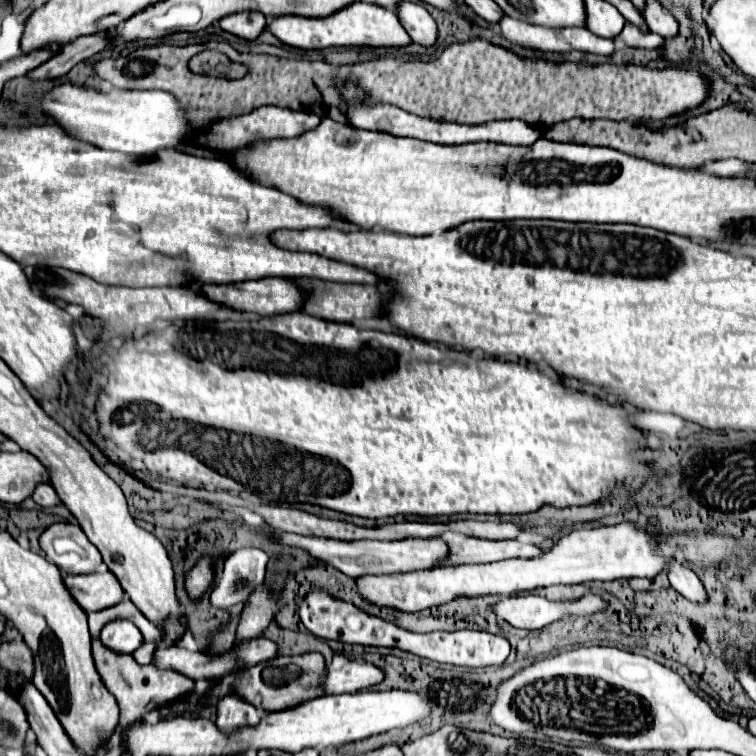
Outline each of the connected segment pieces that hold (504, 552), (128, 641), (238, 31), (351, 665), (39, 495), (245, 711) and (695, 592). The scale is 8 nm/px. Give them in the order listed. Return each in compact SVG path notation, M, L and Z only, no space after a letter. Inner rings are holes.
M464 539L462 543L454 545L450 543L448 545L448 551L452 551L452 563L448 563L448 567L452 565L462 565L462 563L490 563L490 561L500 561L500 559L512 559L512 557L536 557L540 555L542 551L534 545L528 545L528 543L520 543L516 539L504 539L504 541L484 541L484 539Z
M116 619L102 629L100 641L104 643L104 647L112 647L112 651L116 653L134 653L142 643L142 633L134 623Z
M244 11L238 15L228 15L220 19L220 27L240 39L254 41L260 37L260 33L266 29L266 19L262 13L254 11Z
M348 661L344 667L336 671L328 669L324 691L326 695L356 693L382 683L382 679L384 679L384 673L380 667L366 661Z
M48 483L38 485L36 491L34 491L34 495L32 495L32 499L34 499L40 507L56 507L58 501L60 501L58 495L56 495L56 491L54 491L54 487L48 485Z
M228 695L228 699L220 699L216 705L216 725L224 733L232 733L238 727L254 727L258 721L258 711L254 707L248 707L248 703L240 703L236 695Z
M672 563L672 567L668 567L668 581L676 591L680 591L690 601L706 599L706 591L696 573L684 567L682 563Z

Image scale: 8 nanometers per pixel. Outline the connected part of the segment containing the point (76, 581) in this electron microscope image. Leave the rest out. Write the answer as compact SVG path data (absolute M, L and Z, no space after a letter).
M110 571L72 575L72 577L66 577L64 583L86 613L112 607L120 603L124 597L124 589L120 587L116 575L112 575Z

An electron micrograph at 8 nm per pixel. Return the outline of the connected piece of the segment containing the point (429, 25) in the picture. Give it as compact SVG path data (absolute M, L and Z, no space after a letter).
M402 1L400 7L396 9L396 15L414 43L418 43L422 47L432 47L436 43L438 27L424 5Z

